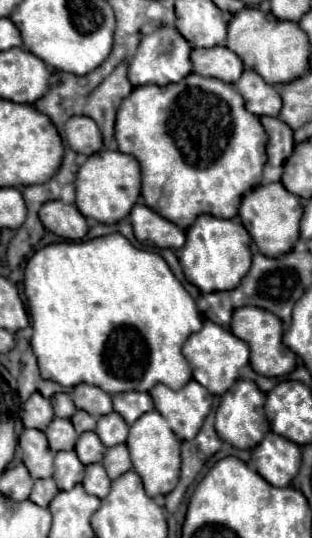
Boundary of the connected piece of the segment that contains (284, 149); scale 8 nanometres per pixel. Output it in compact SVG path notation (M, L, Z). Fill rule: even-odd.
M261 116L261 124L267 132L267 164L273 168L281 168L285 158L289 158L289 154L293 152L293 130L289 130L289 126L285 126L285 122L281 122L279 118L269 118L269 116Z

